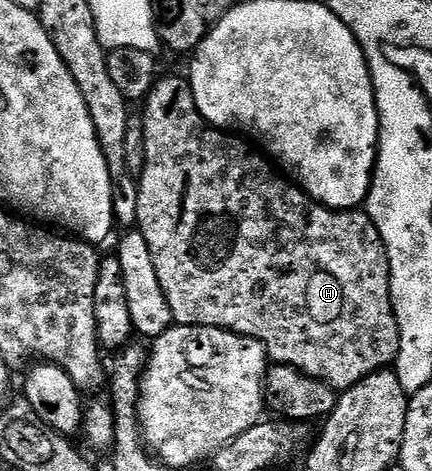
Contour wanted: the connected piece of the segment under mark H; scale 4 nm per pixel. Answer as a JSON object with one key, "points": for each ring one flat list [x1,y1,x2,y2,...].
{"points":[[160,76,151,88,151,94,147,96,142,109,141,116,145,123,145,164,138,178,137,229,145,235,149,251,153,251,153,267,157,267,157,279,161,279,165,299,169,299,175,324,208,325,227,329,231,333,240,333,242,337,257,339,266,347,268,358,274,364,292,365,294,369,302,369,305,375,325,382,336,391,352,389,357,383,361,383,361,379,373,375,378,369,394,366,395,357,399,353,399,328,391,302,389,259,379,228,373,224,369,214,359,209,327,209,324,205,317,204,298,185,280,175,276,166,262,152,254,153,246,140,228,135,224,130,216,129,214,125,204,121,201,111,197,111,191,83,186,76]]}

